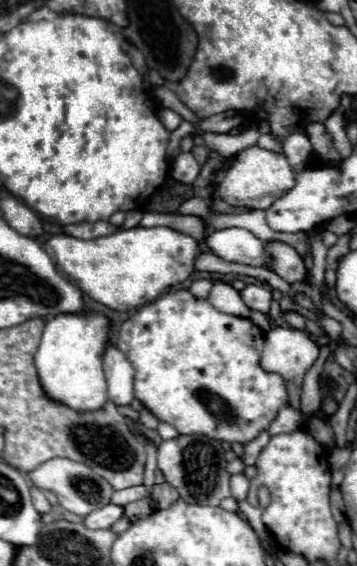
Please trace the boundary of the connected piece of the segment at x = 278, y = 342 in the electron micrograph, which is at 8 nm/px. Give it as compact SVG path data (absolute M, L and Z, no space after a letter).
M277 326L267 332L265 336L265 348L261 352L261 368L267 372L275 372L285 380L287 392L289 392L289 402L299 410L299 394L301 394L301 382L305 372L315 364L319 356L319 346L307 336L307 332L287 328L287 326Z

